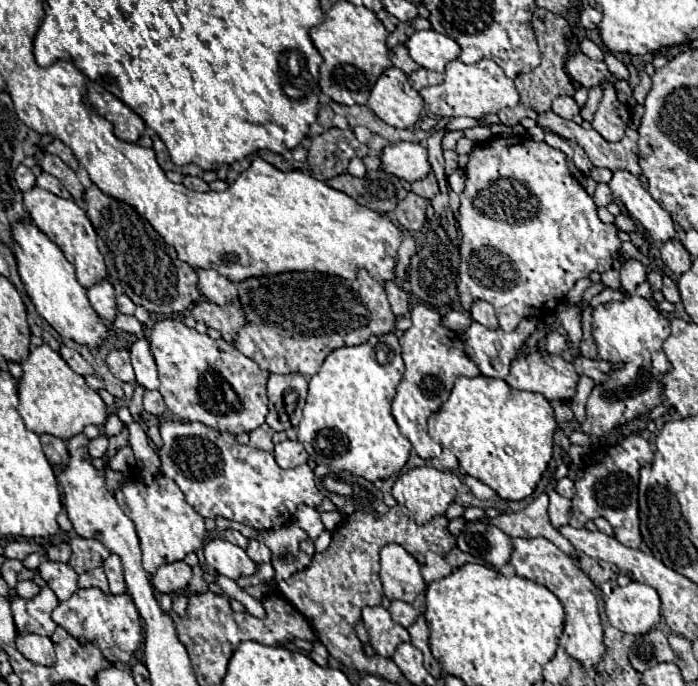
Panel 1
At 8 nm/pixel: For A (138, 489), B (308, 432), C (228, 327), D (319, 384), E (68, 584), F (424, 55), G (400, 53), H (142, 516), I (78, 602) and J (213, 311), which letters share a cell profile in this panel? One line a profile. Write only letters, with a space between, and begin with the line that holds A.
A H
B D
C J
E
F
G
I

